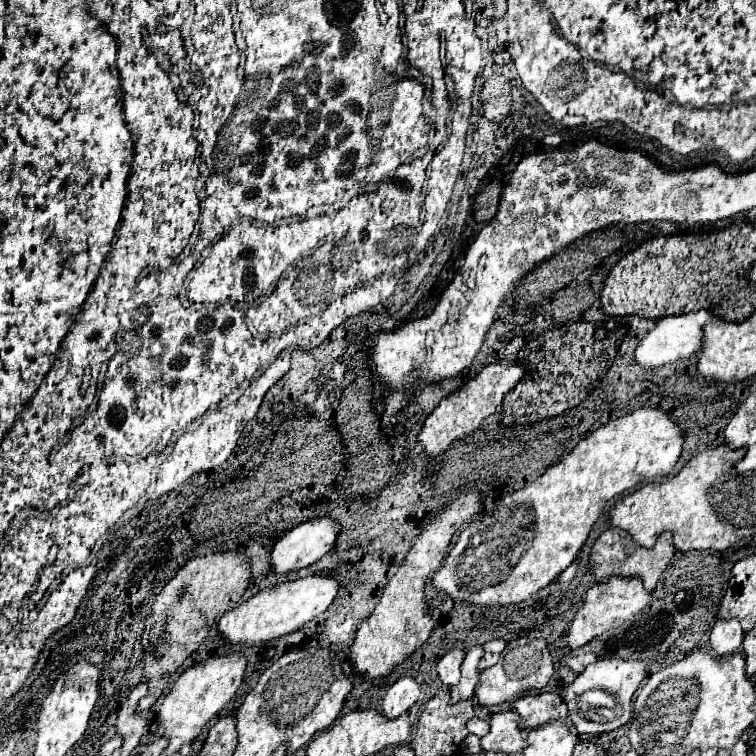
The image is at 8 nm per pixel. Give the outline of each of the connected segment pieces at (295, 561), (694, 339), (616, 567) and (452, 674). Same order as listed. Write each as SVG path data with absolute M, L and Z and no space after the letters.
M330 518L304 522L288 530L274 542L274 548L270 550L272 572L282 576L314 564L332 550L338 532L340 524Z
M708 310L660 318L656 326L650 332L646 332L644 338L638 342L634 350L634 362L642 368L660 368L660 366L666 366L666 364L672 364L672 362L678 362L682 358L696 354L700 348L700 340L702 340L702 328L710 318L712 314Z
M608 528L598 536L598 540L592 546L590 552L590 570L596 578L596 582L608 582L610 576L624 576L624 578L642 578L646 590L654 590L660 574L668 566L668 562L674 556L674 546L670 546L670 532L658 538L658 542L652 548L642 548L636 544L632 538L628 538L622 530L618 528Z
M454 648L442 656L438 662L438 676L446 686L454 686L460 680L460 664L464 660L464 650Z

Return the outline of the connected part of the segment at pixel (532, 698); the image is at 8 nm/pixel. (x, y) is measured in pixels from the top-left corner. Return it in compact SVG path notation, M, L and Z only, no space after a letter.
M558 692L522 696L520 700L514 702L514 710L522 716L526 728L536 728L546 724L548 720L558 720L568 716L566 704Z

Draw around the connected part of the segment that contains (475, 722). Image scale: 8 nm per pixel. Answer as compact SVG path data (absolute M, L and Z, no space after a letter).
M474 716L474 718L470 718L470 720L468 720L466 728L468 728L468 732L470 732L470 734L476 734L476 736L480 736L480 738L482 738L482 736L488 732L488 722L486 722L486 720L480 720L480 718L476 718L476 716Z

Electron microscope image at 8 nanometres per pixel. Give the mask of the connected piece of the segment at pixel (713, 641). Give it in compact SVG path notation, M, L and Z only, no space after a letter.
M738 618L718 620L710 634L710 646L718 656L726 656L736 652L742 646L742 638L744 638L744 632Z

